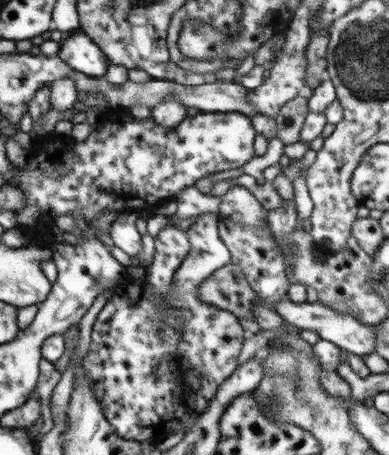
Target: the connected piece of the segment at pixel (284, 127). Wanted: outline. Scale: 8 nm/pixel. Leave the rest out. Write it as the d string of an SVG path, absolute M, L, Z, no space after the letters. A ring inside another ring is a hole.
M302 93L290 100L275 117L277 126L277 137L282 140L284 146L294 144L300 140L300 131L304 125L309 109L307 108L307 97Z

